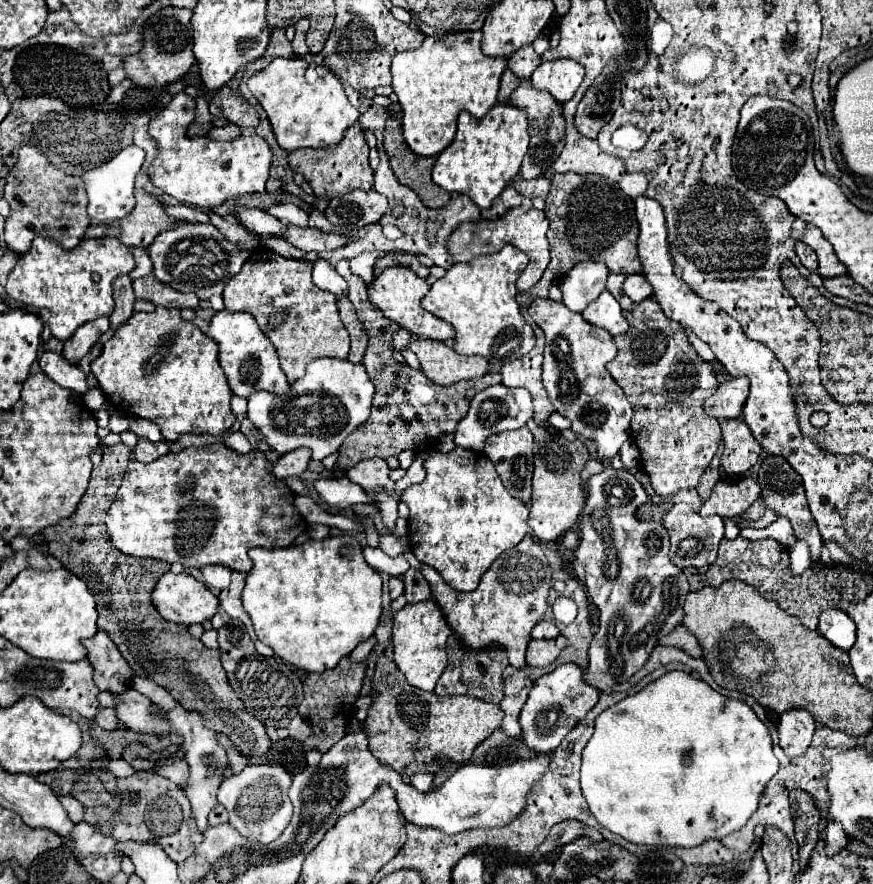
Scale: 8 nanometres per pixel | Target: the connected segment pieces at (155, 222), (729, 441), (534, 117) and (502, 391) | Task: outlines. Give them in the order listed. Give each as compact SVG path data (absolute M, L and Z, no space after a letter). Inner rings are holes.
M137 189L135 197L137 205L131 215L127 215L125 219L117 219L109 225L91 225L85 237L109 235L119 239L127 247L149 247L161 231L167 231L169 227L181 223L175 217L167 215L165 205L151 193Z
M725 419L721 421L721 431L725 441L721 467L731 475L749 471L761 455L761 445L753 439L747 423L743 419Z
M527 79L521 81L519 89L511 95L509 103L515 107L523 107L527 111L529 120L529 151L527 151L523 165L521 165L521 177L523 179L543 177L543 173L553 165L553 161L557 161L559 153L563 151L563 143L565 143L565 119L561 115L561 105L555 103L555 99L547 91L535 89L531 85L531 81L527 81Z
M493 385L483 389L471 399L471 407L467 415L459 421L455 429L455 445L471 451L483 451L483 445L489 435L507 431L507 429L519 429L523 427L533 415L533 405L531 403L517 403L517 389L509 389L505 385Z

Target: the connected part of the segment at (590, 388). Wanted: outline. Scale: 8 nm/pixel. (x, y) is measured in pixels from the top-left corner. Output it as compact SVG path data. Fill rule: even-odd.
M535 299L529 305L529 315L547 337L543 383L555 411L571 421L571 431L577 437L595 443L599 461L611 461L629 439L629 423L633 417L623 389L605 369L605 363L617 355L613 337L605 329L589 325L579 313L569 311L563 303L551 299Z

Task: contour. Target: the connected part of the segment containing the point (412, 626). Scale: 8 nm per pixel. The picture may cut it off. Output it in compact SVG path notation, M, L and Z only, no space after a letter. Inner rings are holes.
M433 599L419 601L419 603L407 603L401 611L395 613L393 653L395 653L395 663L401 669L401 673L407 677L409 685L425 689L425 691L435 689L447 665L445 641L449 635L451 635L451 627Z

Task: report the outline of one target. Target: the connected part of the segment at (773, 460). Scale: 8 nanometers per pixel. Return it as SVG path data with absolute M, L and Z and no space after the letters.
M767 455L765 461L763 461L763 467L761 467L759 475L757 475L757 481L761 485L761 495L763 495L765 509L771 509L779 517L787 517L791 521L795 537L809 545L809 551L813 555L813 563L817 563L819 557L821 557L823 541L821 541L821 535L817 531L815 519L813 519L811 511L809 511L809 505L807 505L807 499L805 499L805 491L803 491L803 483L801 483L801 477L797 475L797 471L785 459L781 459L777 455Z

